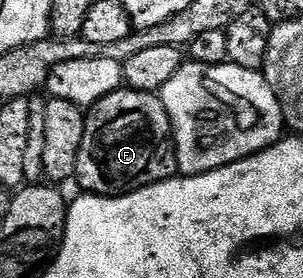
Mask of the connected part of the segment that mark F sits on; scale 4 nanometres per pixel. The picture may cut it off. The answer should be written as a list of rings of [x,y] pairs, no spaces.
[[[121,87],[116,92],[106,95],[97,105],[91,106],[87,114],[88,122],[86,131],[82,135],[82,147],[78,151],[78,167],[76,168],[75,180],[80,181],[80,185],[85,194],[95,195],[98,197],[123,197],[126,193],[133,193],[139,189],[145,189],[147,185],[156,185],[159,181],[168,181],[171,177],[177,176],[176,168],[176,140],[172,137],[172,124],[170,115],[166,107],[160,102],[159,96],[154,93],[139,93],[136,89]]]

